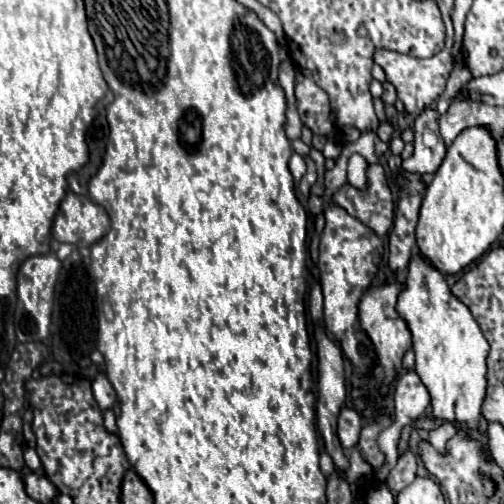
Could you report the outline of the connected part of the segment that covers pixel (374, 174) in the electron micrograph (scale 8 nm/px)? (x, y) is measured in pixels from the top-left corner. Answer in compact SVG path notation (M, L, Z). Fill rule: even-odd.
M380 165L368 167L368 191L344 185L334 195L332 203L344 207L350 215L374 229L380 237L384 237L394 223L394 195Z

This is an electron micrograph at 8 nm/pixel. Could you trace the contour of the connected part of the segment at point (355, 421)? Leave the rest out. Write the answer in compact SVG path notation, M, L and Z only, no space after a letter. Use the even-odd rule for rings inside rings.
M344 407L338 417L338 437L340 437L340 443L344 449L350 449L358 443L360 429L362 429L360 415L354 409Z

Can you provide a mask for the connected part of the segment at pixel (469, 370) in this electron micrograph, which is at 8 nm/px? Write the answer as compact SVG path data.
M420 253L408 263L396 311L412 333L412 347L416 353L414 369L430 391L432 415L436 419L456 421L470 429L478 427L486 393L486 357L490 345L470 309L452 295L446 277Z

